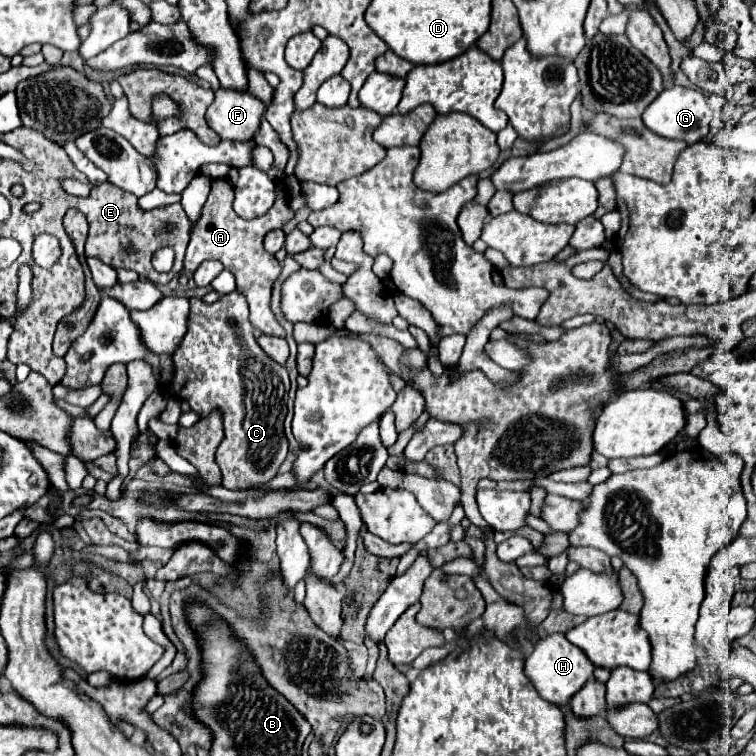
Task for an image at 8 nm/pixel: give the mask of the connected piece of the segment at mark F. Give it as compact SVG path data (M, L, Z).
M220 88L206 110L206 122L220 140L248 142L258 132L262 112L262 102L258 102L250 92Z

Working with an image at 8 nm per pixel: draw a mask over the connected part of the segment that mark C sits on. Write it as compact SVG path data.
M240 292L220 296L214 304L190 298L190 326L174 352L174 380L168 392L188 400L200 416L220 408L224 414L224 440L216 450L222 470L222 486L228 490L248 490L268 484L288 454L284 434L286 402L290 380L284 366L272 362L252 336L248 302Z

